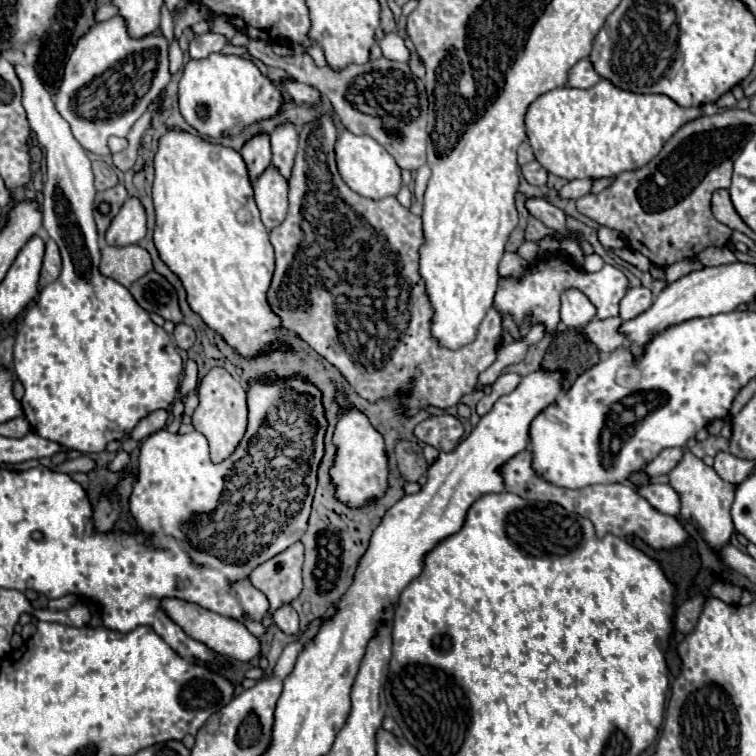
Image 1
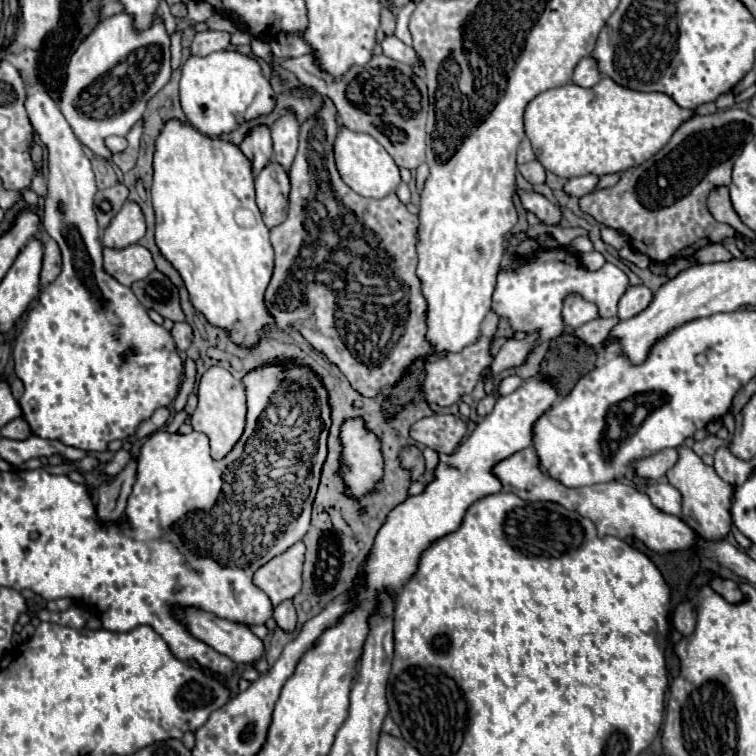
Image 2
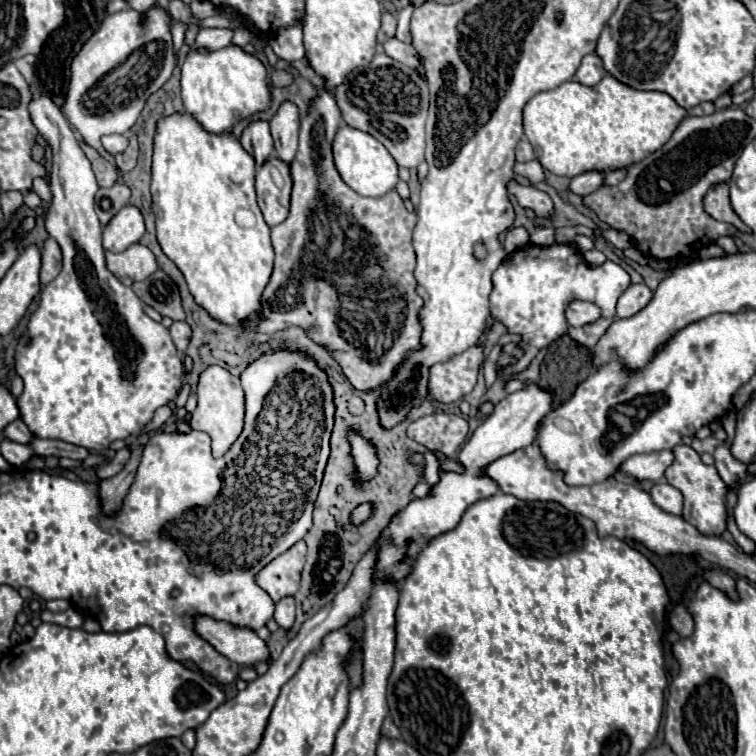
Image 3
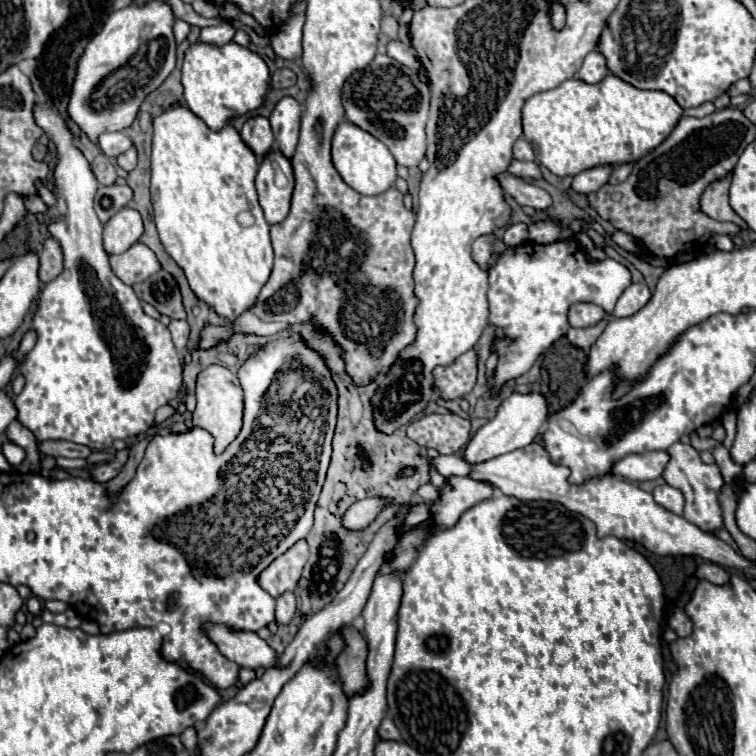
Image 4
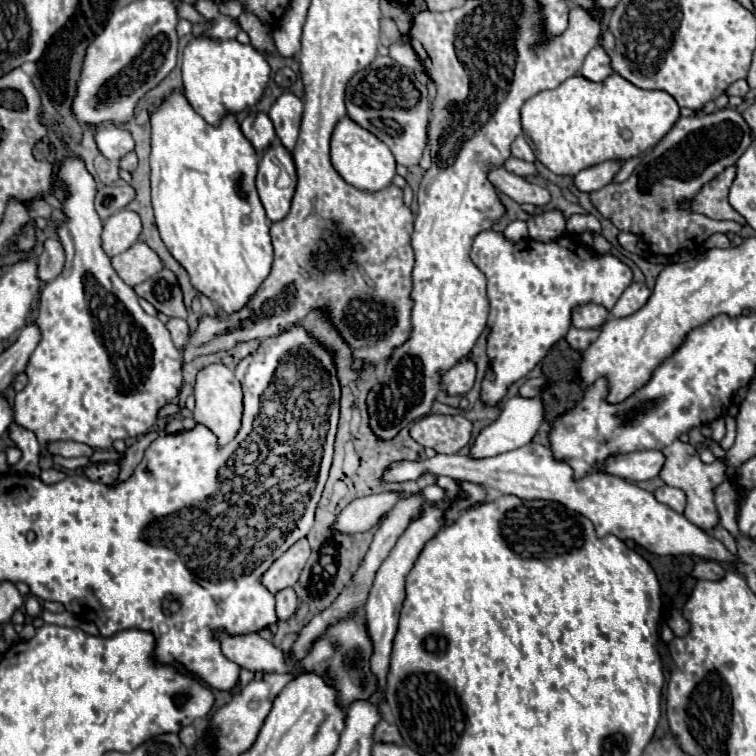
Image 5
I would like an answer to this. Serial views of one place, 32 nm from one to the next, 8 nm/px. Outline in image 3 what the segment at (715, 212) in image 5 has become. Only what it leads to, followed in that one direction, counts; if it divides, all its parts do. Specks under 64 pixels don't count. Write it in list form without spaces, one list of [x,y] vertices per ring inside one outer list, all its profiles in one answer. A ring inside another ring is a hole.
[[[718,184],[712,186],[704,198],[704,208],[706,212],[720,222],[728,222],[732,226],[736,226],[740,232],[752,234],[752,230],[736,216],[736,212],[730,206],[730,198],[728,198],[728,184]]]

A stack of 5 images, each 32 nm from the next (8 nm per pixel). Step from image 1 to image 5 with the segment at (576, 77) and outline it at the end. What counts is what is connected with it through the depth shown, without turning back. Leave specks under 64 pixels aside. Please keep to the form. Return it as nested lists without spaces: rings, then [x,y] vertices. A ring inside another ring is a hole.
[[[596,46],[594,50],[590,50],[590,54],[584,60],[584,66],[580,70],[580,76],[584,76],[590,82],[602,82],[606,76],[612,74],[610,68],[610,58],[604,54],[604,50],[600,46]]]

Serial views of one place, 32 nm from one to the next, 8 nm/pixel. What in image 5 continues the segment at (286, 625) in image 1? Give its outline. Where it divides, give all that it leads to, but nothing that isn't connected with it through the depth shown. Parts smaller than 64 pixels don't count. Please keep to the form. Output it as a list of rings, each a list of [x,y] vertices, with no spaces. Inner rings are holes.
[[[286,588],[286,590],[276,594],[276,616],[278,616],[278,620],[286,622],[288,618],[292,618],[296,612],[296,606],[298,606],[298,602],[296,602],[296,594],[292,588]]]

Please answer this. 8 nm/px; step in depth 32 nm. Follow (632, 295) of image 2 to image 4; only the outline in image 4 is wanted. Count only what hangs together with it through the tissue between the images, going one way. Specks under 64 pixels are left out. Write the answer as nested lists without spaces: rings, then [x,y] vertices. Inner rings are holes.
[[[630,284],[624,294],[620,296],[620,300],[616,302],[616,308],[614,308],[614,316],[616,318],[626,318],[626,316],[632,316],[636,314],[640,308],[644,308],[650,300],[652,292],[648,290],[646,284]]]

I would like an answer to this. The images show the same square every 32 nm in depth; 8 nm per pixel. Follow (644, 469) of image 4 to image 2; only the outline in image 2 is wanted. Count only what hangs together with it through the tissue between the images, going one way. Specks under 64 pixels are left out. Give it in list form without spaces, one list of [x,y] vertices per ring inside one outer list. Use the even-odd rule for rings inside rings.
[[[666,448],[650,458],[644,458],[644,460],[638,460],[634,464],[634,472],[642,478],[660,478],[662,474],[666,474],[678,460],[678,450],[676,448]]]

